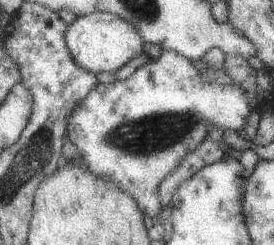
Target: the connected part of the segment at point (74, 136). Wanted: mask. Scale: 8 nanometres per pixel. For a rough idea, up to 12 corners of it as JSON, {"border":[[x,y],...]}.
{"border":[[174,50],[67,120],[87,170],[161,221],[159,182],[249,100]]}

